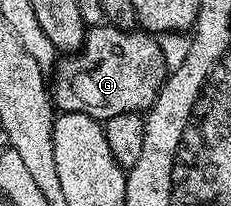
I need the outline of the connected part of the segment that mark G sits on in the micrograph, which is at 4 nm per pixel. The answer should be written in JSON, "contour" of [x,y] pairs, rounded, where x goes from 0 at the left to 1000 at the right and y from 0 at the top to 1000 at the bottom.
{"contour":[[[476,117],[390,131],[338,262],[277,277],[234,325],[238,403],[216,403],[212,451],[242,539],[351,544],[390,573],[459,583],[649,534],[732,359],[688,204],[684,180],[602,136],[515,146]]]}

